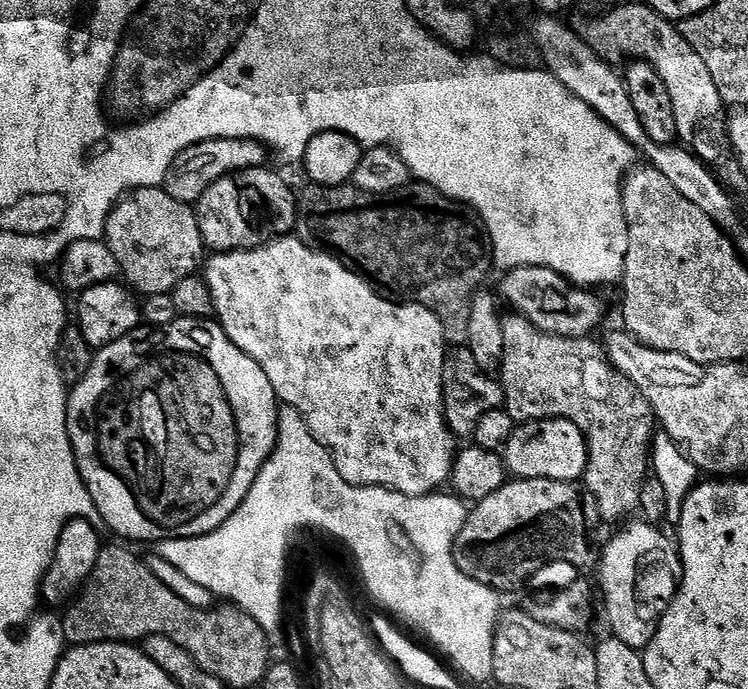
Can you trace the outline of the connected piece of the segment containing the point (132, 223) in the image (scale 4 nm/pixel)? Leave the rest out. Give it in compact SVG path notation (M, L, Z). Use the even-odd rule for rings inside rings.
M163 187L137 188L128 193L108 215L102 239L118 262L120 276L128 279L127 287L141 297L172 293L182 278L201 267L206 256L195 207L170 198Z

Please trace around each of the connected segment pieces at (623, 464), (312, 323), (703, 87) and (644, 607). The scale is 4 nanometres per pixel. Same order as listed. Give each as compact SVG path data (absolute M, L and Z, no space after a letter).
M508 314L503 317L502 338L505 340L506 346L504 347L502 362L498 369L498 379L500 387L504 389L503 407L507 408L510 418L517 422L549 420L550 418L562 418L563 420L574 422L574 426L578 426L578 430L582 430L582 434L588 443L588 465L584 471L582 484L586 491L594 498L596 508L600 512L601 521L620 520L623 516L630 515L640 504L640 495L644 492L644 479L650 476L650 457L652 455L653 437L658 431L656 415L652 413L650 402L646 402L642 390L638 390L638 386L634 386L634 382L630 382L630 378L626 378L626 374L619 372L619 370L609 362L605 345L601 343L601 341L599 344L596 338L589 338L587 336L579 336L578 338L555 336L549 332L538 330L538 326L534 326L534 322L530 322L524 316L515 314Z
M289 234L281 240L266 242L261 248L252 248L249 252L226 252L213 255L203 269L202 278L208 283L210 294L214 298L215 319L224 327L224 332L258 366L262 366L266 378L270 378L270 386L274 386L276 396L284 396L284 400L292 400L304 416L308 416L308 424L312 424L312 432L336 452L340 473L347 481L360 484L392 484L392 488L400 488L403 492L415 494L430 494L449 483L452 479L452 464L456 461L458 451L457 437L448 429L444 421L444 399L442 398L442 370L446 355L446 341L442 322L430 310L417 304L407 302L393 302L377 292L371 284L363 280L356 273L346 270L346 266L339 264L333 256L325 252L316 252L307 248L295 235Z
M629 2L626 6L609 8L607 12L593 17L593 20L586 21L578 28L586 46L590 46L594 54L613 66L625 62L643 62L654 66L662 82L666 82L666 90L670 90L670 102L674 102L679 143L705 162L718 159L720 140L716 135L725 131L725 121L720 121L719 116L720 111L725 111L726 105L718 94L718 86L714 86L714 78L706 67L706 62L702 62L694 46L690 46L690 42L682 38L679 27L644 2Z
M638 522L620 531L617 539L610 539L605 548L601 549L598 558L598 569L600 568L600 588L602 590L602 606L606 608L606 616L612 630L611 635L626 645L637 650L648 647L652 641L653 634L669 608L670 602L676 596L679 588L683 568L681 566L680 554L675 541L672 541L656 527Z

